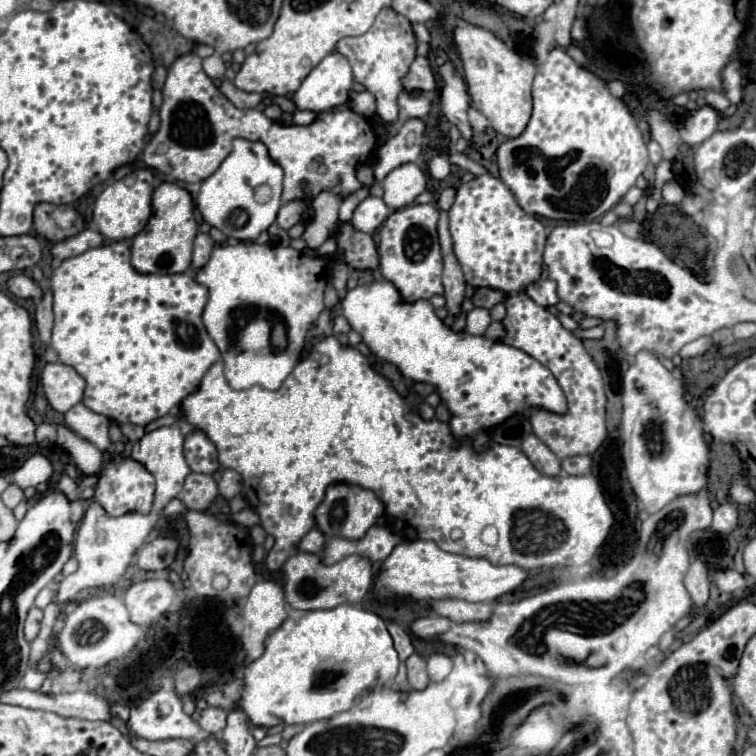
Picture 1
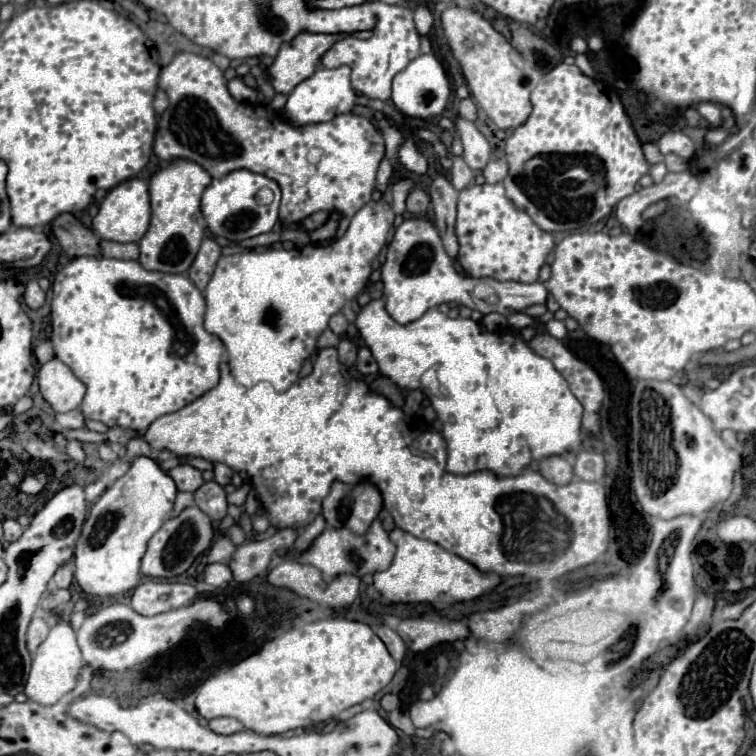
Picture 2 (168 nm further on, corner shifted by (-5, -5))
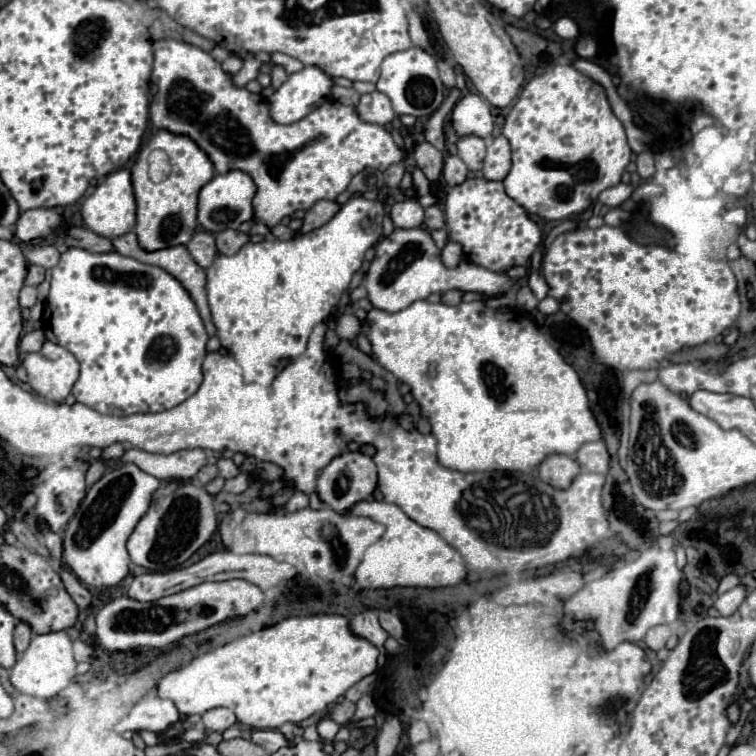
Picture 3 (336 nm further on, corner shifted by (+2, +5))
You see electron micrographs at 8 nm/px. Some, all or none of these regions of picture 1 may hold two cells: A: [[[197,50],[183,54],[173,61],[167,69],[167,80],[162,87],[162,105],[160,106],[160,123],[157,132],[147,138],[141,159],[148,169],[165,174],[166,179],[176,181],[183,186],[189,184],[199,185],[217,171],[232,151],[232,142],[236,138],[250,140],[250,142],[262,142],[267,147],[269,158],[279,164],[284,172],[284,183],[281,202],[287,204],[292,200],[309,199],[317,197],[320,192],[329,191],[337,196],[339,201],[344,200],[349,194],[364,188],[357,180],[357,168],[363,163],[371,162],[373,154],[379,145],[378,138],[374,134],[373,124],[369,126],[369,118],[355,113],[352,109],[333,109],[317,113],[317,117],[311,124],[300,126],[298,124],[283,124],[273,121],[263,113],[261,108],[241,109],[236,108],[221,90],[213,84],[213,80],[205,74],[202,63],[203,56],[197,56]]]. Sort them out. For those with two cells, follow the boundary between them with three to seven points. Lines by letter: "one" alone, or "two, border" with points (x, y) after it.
A: one

